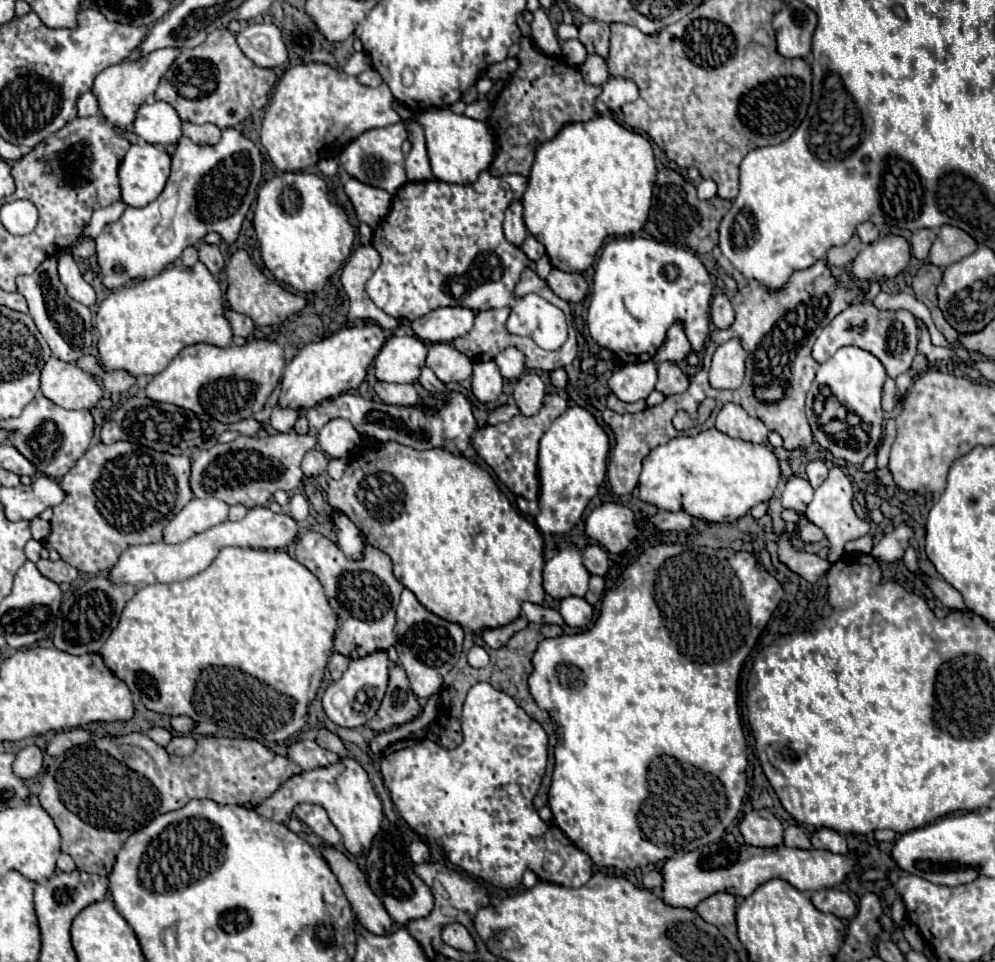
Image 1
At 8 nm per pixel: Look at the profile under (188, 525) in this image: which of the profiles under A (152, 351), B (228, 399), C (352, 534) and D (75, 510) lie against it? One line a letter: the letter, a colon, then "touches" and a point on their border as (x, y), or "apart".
A: apart
B: apart
C: apart
D: touches (173, 517)

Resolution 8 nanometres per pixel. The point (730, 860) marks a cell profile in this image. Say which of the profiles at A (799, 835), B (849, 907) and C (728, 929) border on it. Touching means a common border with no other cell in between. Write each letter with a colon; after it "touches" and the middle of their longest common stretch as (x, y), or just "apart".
A: touches (798, 848)
B: touches (824, 887)
C: touches (717, 892)

